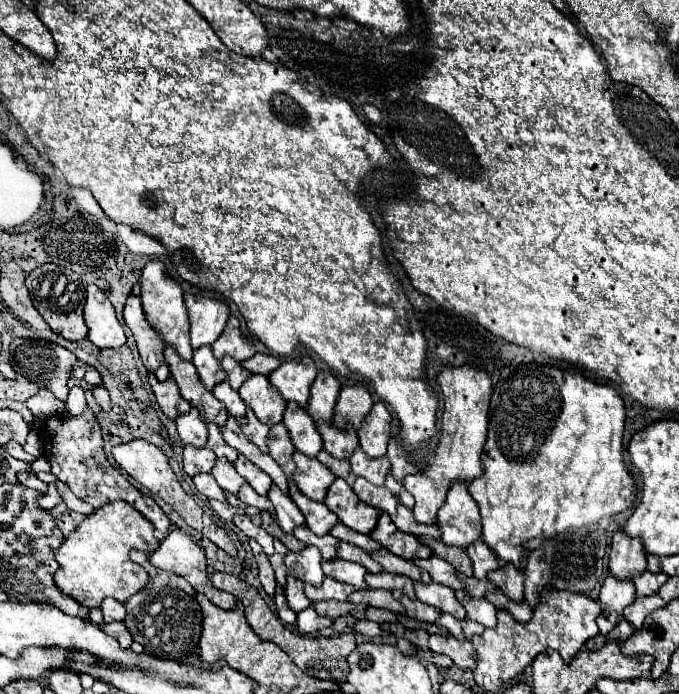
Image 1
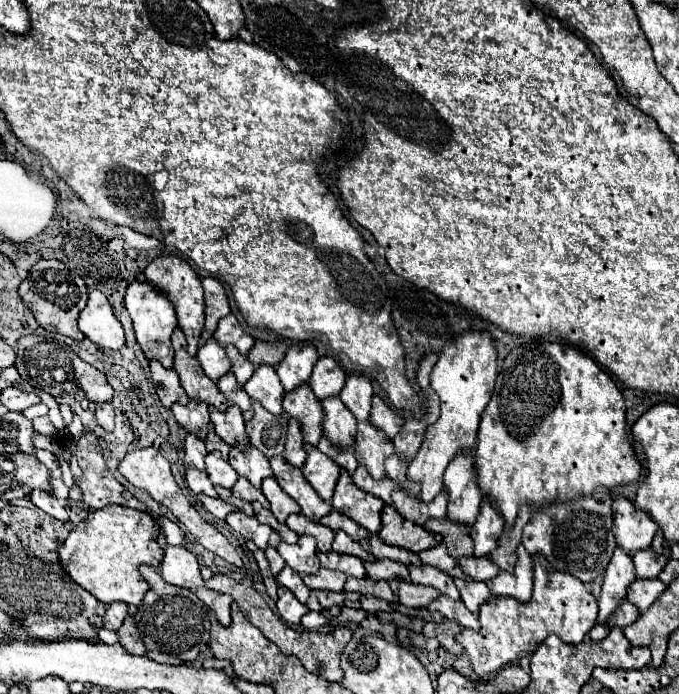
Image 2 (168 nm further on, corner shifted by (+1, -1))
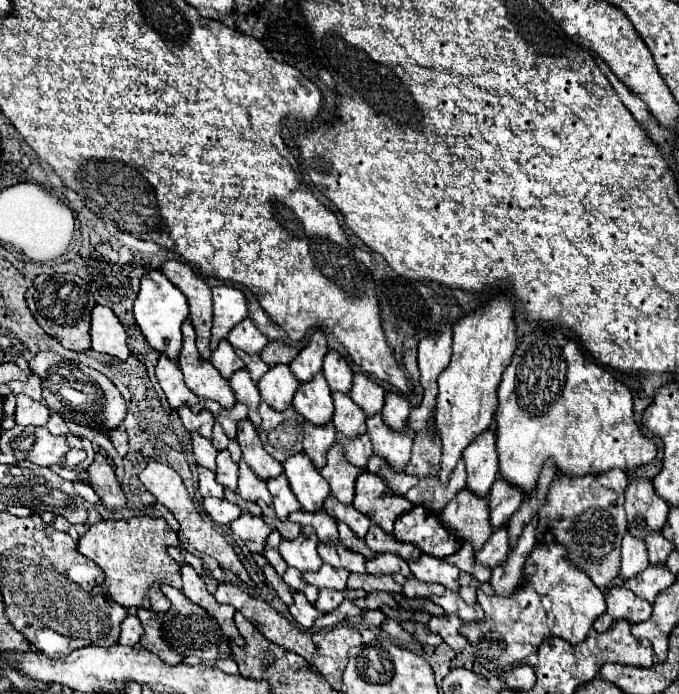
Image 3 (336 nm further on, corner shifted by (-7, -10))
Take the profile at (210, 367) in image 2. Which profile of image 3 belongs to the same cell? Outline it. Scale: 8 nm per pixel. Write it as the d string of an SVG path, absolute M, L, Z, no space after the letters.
M223 340L223 342L217 346L217 350L211 354L211 364L213 364L213 366L221 372L221 376L227 378L227 380L233 376L233 372L245 368L243 360L235 354L233 346L231 346L227 340Z

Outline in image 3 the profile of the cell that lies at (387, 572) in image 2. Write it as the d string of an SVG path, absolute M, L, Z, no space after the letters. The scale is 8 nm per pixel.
M393 552L375 554L375 558L365 560L365 566L367 566L367 572L373 574L373 576L401 572L405 578L413 578L413 574L411 574L411 570L409 570L409 564L407 564L401 556L397 556L397 554L393 554Z

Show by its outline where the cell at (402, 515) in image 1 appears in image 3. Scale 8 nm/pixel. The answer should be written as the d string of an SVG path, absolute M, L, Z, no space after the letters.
M457 462L453 474L449 476L447 484L441 484L439 476L425 476L419 480L417 486L413 486L405 498L413 502L415 506L425 506L427 510L439 514L447 502L461 490L465 488L465 462Z

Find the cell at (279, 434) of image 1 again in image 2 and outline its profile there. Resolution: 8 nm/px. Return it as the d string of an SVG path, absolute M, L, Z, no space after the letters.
M293 419L289 421L289 427L287 427L287 443L285 443L283 457L293 467L301 467L305 463L305 449L303 449L301 429L299 429L297 421L293 421Z

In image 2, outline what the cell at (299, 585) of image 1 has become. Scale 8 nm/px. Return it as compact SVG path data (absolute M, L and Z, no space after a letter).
M285 567L285 569L277 575L277 581L279 581L281 585L285 585L301 603L307 603L307 599L309 599L309 589L305 587L305 583L303 583L303 579L301 579L301 575L299 575L297 571Z

